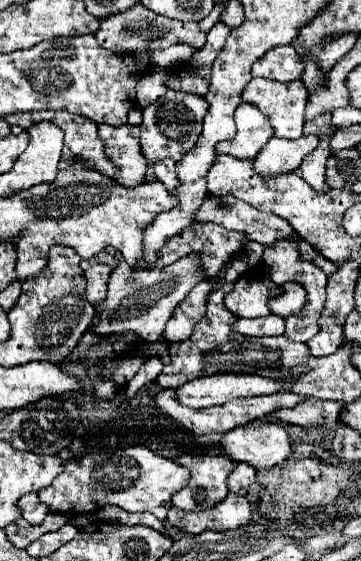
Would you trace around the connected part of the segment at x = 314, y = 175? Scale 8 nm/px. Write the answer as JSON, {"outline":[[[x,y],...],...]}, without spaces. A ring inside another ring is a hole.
{"outline":[[[323,140],[323,144],[319,144],[319,148],[315,148],[315,152],[311,152],[311,156],[305,156],[305,160],[301,162],[299,174],[301,178],[317,192],[317,194],[327,194],[331,188],[325,182],[325,162],[329,158],[329,140]]]}

